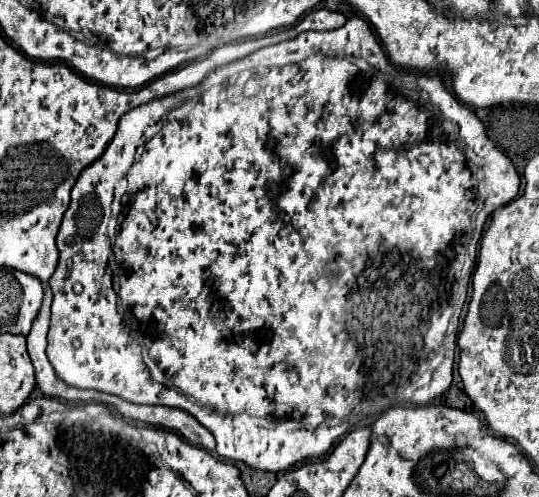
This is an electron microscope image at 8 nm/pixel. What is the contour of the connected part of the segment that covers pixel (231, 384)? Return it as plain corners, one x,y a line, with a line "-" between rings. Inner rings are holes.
349,18
339,30
303,32
291,42
281,42
249,54
249,58
243,58
243,64
247,64
247,68
227,72
227,80
205,80
207,88
187,88
177,94
177,98
165,96
133,108
127,116
123,116
123,120
119,120
115,140
103,156
83,168
71,190
71,204
57,234
59,266
49,278
53,304
47,332
47,356
57,376
71,386
111,392
135,404
181,408
213,432
217,440
217,454
221,458
245,462
251,468
265,472
281,472
305,458
323,458
331,446
361,419
381,414
395,405
405,406
404,402
398,401
398,394
407,382
407,389
412,392
408,404
413,405
429,404
449,388
453,378
451,372
459,317
472,276
467,275
467,256
471,274
477,263
477,246
489,216
499,206
505,206
517,197
521,181
511,160
487,138
481,120
469,108
459,106
457,98
443,84
429,84
429,80
439,78
403,76
401,70
393,70
391,62
387,66
387,54
365,18
-
351,56
365,58
385,76
401,76
401,80
349,80
355,76
355,68
347,60
-
126,193
127,212
123,214
123,224
115,236
117,262
121,266
117,296
113,290
113,272
107,264
113,252
107,236
107,224
109,218
118,219

